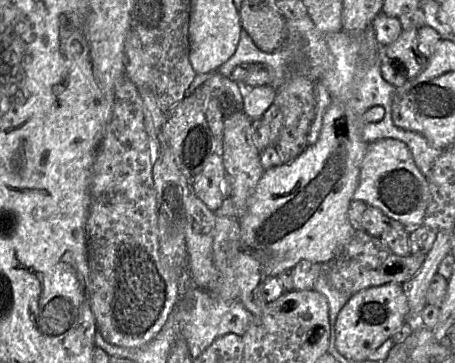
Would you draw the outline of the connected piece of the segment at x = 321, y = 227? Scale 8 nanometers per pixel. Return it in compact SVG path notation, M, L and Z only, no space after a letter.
M332 101L324 112L317 141L308 145L294 161L264 170L249 200L247 212L239 220L240 243L235 257L235 274L239 288L237 300L255 317L260 316L266 307L262 289L269 279L277 278L303 260L327 263L357 233L348 220L348 209L359 182L362 160L370 144L363 140L362 130L366 123L380 121L384 112L383 107L373 106L359 115L345 104Z

